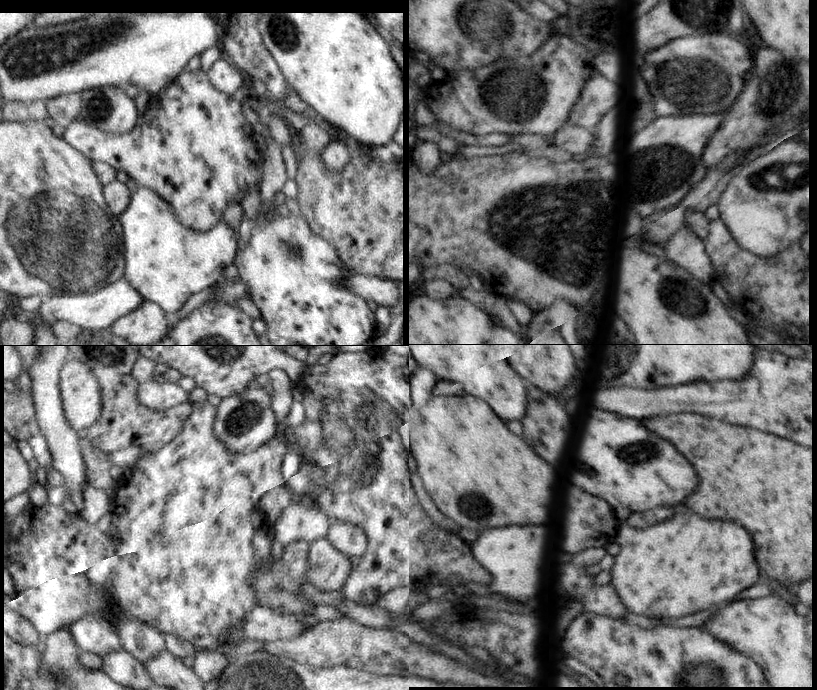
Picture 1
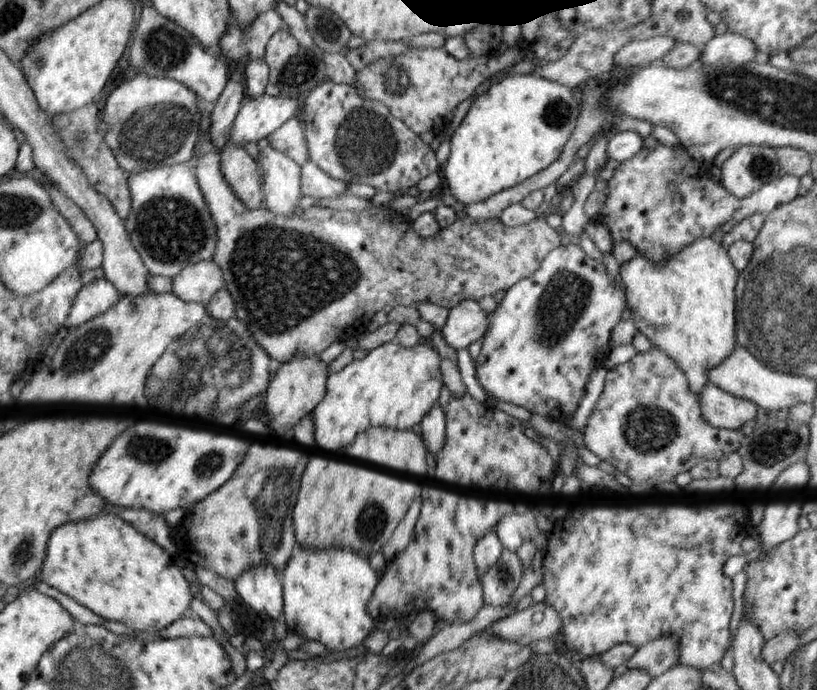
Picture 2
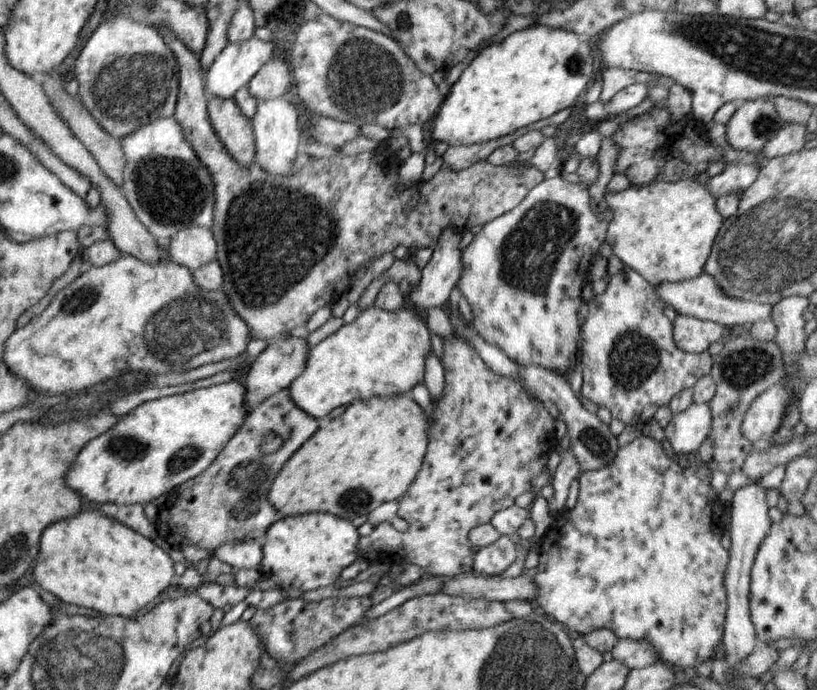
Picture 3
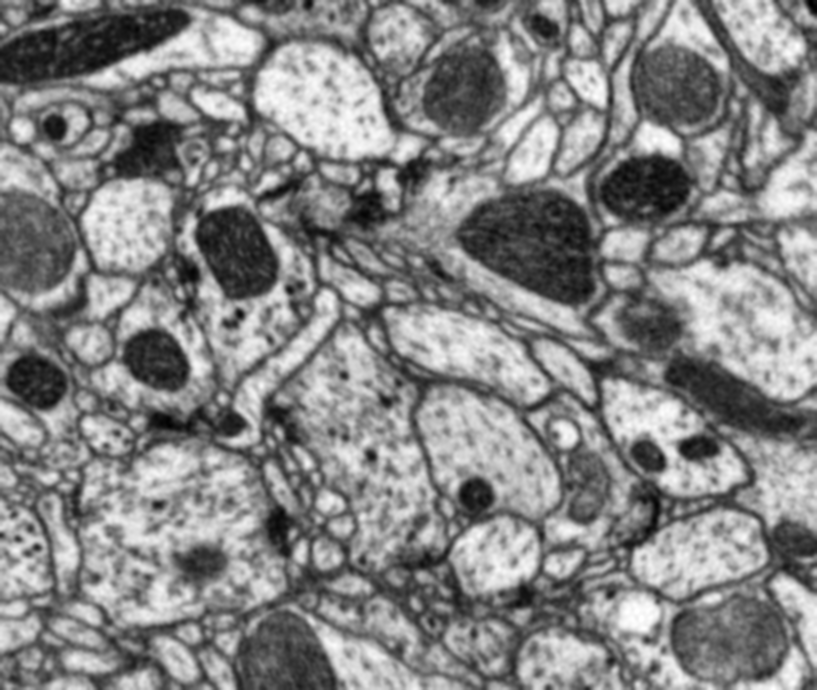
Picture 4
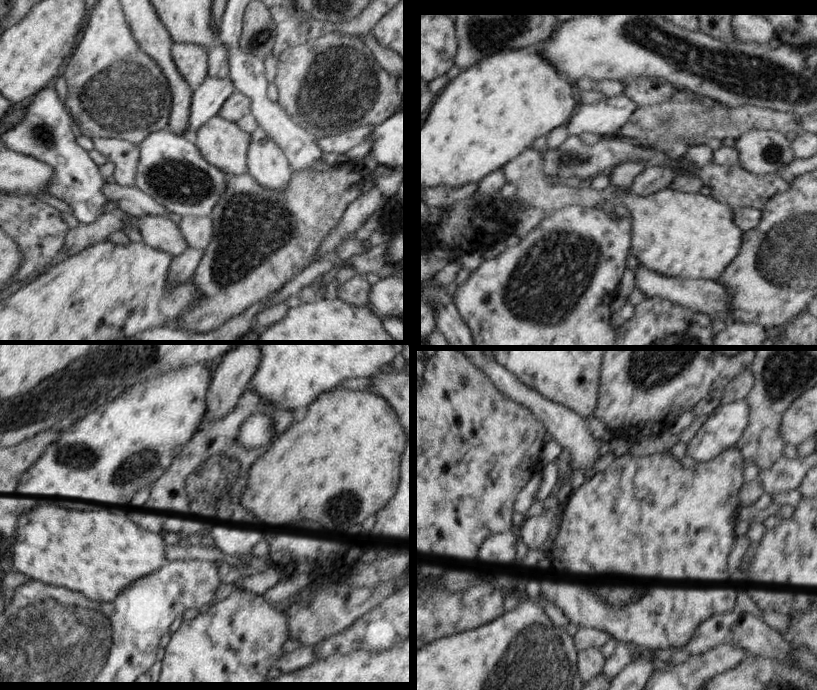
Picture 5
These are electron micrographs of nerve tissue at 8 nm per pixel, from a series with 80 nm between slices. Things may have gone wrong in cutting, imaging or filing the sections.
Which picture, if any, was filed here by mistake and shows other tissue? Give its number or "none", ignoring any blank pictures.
none

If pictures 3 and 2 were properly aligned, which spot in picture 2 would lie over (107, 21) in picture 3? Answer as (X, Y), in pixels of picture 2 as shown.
(132, 68)

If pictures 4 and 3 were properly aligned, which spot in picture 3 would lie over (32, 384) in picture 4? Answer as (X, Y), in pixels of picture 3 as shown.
(756, 372)

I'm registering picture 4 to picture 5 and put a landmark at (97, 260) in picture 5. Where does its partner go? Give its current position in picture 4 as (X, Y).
(744, 284)

